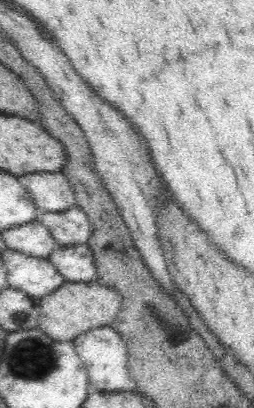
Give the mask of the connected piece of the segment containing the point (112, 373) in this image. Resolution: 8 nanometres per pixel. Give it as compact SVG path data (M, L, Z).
M111 325L90 329L73 340L76 352L87 370L87 392L136 392L134 381L130 380L129 348L122 335Z

